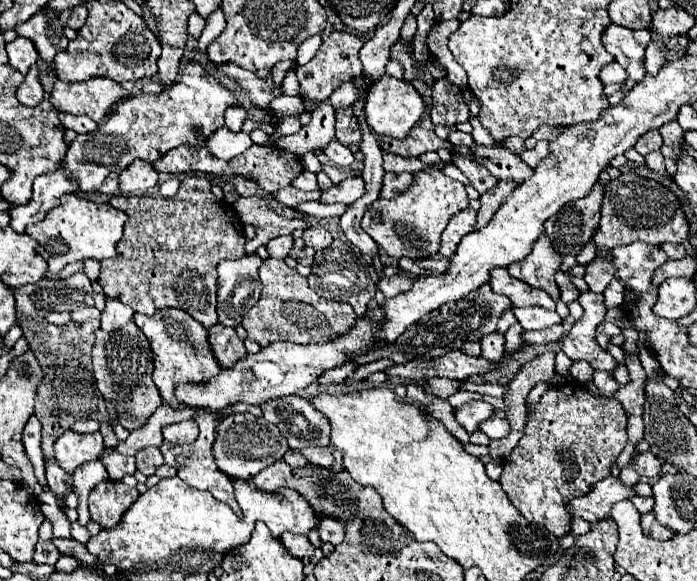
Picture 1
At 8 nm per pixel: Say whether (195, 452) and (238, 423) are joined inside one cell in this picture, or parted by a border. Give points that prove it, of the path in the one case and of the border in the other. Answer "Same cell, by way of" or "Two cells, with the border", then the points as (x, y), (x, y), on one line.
Two cells, with the border (221, 418), (219, 425), (216, 427), (212, 453), (217, 468), (232, 479)

